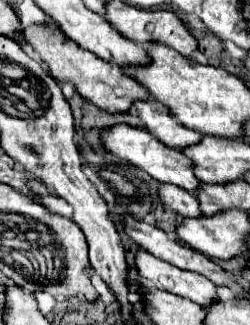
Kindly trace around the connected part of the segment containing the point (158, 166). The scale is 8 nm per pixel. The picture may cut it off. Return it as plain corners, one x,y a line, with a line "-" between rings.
119,124
109,128
107,132
101,134
103,142
105,142
105,150
121,160
131,162
133,166
145,170
149,176
153,176
159,182
167,182
167,184
175,184
187,192
197,192
201,186
201,180
193,174
193,160
187,158
183,152
179,150
171,150
163,144
159,144
159,140
155,136
151,136
147,130
143,128
131,128
127,124

